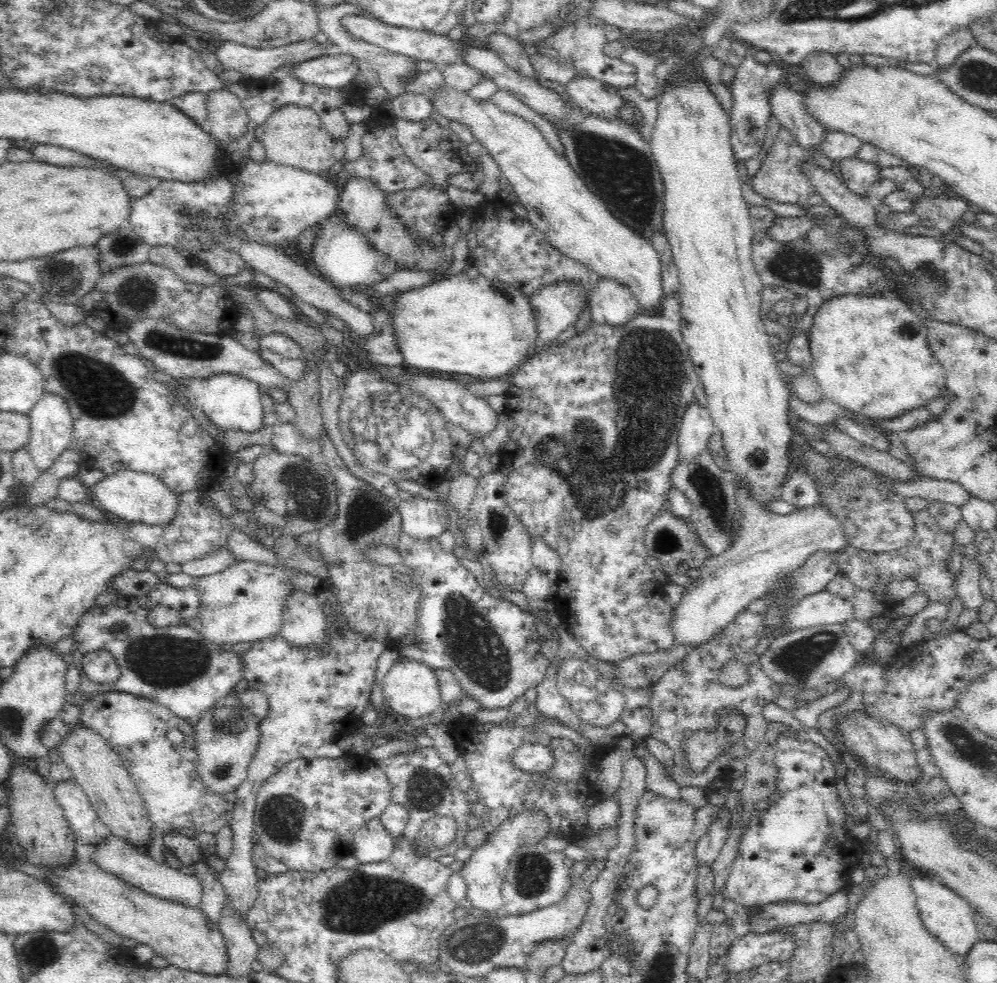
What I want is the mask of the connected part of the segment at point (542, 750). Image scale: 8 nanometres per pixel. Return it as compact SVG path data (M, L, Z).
M518 744L510 761L517 770L536 774L550 769L552 760L549 748L542 744Z

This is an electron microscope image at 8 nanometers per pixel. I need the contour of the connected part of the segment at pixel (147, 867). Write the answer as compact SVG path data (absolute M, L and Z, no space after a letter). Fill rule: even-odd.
M109 836L100 846L94 848L90 859L104 870L119 876L122 880L152 896L159 896L161 899L192 908L198 908L201 902L203 886L195 875L183 874L167 864L155 862L143 848L129 844L122 838Z

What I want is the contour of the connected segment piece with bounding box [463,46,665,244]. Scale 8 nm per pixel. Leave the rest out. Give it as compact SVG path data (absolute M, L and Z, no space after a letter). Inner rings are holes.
M466 46L463 62L479 70L483 76L494 81L500 90L510 92L553 125L563 145L563 155L587 187L602 199L612 215L640 234L649 244L652 244L654 234L665 234L665 186L650 143L642 138L637 121L626 123L617 117L602 118L596 114L584 114L571 99L565 100L557 92L542 86L534 77L522 76L486 46Z

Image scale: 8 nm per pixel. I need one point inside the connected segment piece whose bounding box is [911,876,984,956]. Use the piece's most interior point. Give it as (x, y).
(945, 914)

